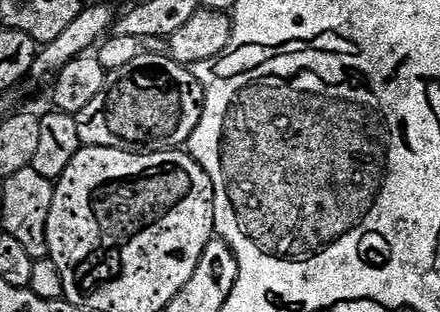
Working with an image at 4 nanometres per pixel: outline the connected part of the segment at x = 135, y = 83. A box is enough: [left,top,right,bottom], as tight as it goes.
[74,53,204,151]

